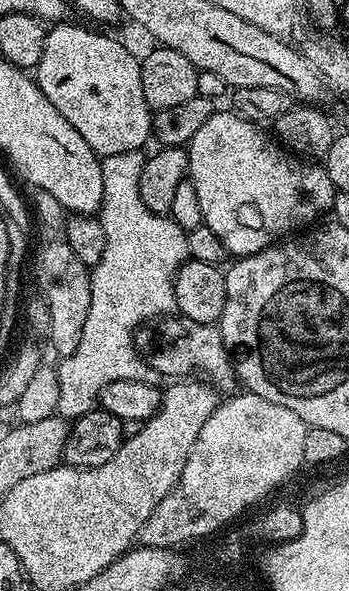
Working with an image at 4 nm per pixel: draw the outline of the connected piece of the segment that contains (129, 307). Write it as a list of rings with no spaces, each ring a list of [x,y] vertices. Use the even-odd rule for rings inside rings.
[[[141,151],[125,152],[101,157],[104,194],[100,219],[104,230],[104,254],[100,262],[90,269],[90,289],[92,306],[88,306],[88,319],[84,321],[84,334],[80,334],[80,343],[72,354],[61,357],[56,364],[60,382],[60,402],[57,415],[67,422],[80,419],[84,414],[99,407],[99,396],[110,382],[129,381],[157,385],[160,377],[152,366],[143,360],[134,345],[134,334],[147,322],[171,315],[174,307],[174,279],[181,264],[185,264],[190,251],[186,241],[186,232],[169,215],[153,212],[144,206],[140,198],[140,170],[144,170],[146,156]]]

